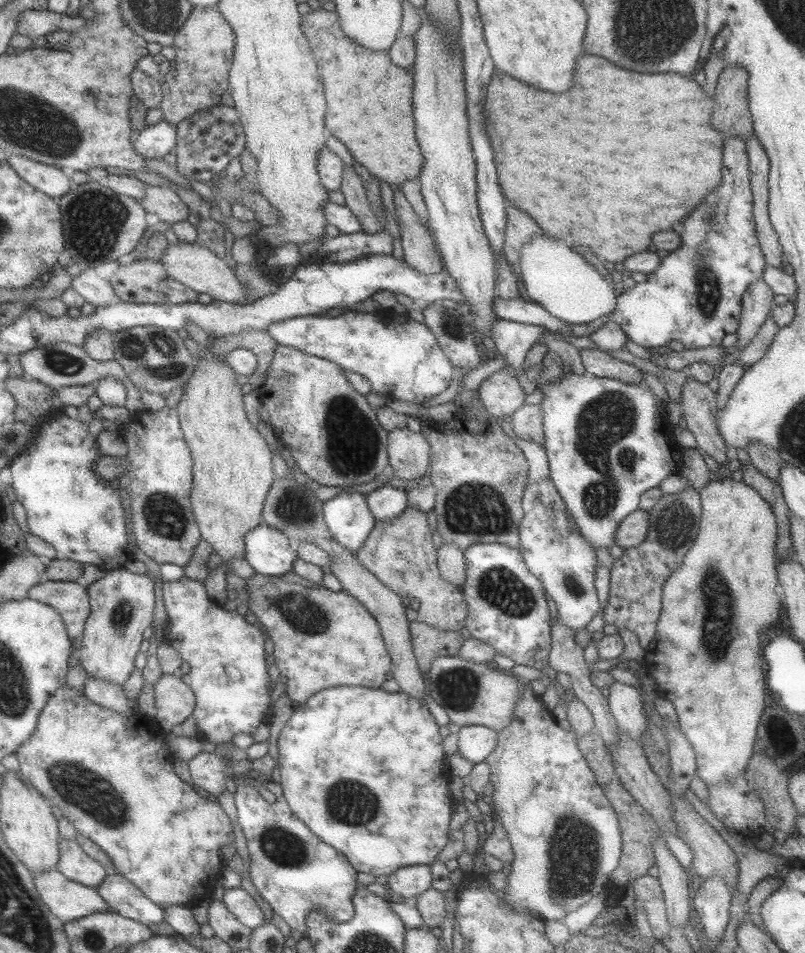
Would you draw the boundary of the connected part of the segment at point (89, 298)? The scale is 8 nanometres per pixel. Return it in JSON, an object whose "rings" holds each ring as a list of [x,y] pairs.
{"rings":[[[94,265],[88,267],[84,272],[73,278],[71,287],[79,292],[87,302],[94,306],[108,306],[118,299],[114,288],[108,280],[100,278],[94,272]]]}

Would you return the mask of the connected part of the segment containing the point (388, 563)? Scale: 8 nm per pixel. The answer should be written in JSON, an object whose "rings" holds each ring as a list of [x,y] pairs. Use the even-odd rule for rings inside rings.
{"rings":[[[406,507],[404,514],[398,515],[394,520],[376,522],[364,546],[356,553],[356,558],[359,564],[400,597],[420,601],[418,621],[438,630],[458,631],[465,627],[468,605],[462,589],[446,582],[440,575],[432,537],[427,514],[414,507]]]}

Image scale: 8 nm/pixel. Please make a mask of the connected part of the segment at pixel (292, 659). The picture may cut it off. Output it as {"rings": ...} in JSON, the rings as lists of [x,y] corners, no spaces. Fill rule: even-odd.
{"rings":[[[255,572],[247,580],[248,601],[241,609],[253,612],[255,621],[262,624],[274,642],[276,667],[281,677],[286,676],[287,696],[295,704],[303,703],[319,690],[332,686],[363,686],[380,688],[388,680],[391,670],[391,658],[387,652],[381,628],[374,615],[356,598],[345,591],[334,592],[326,587],[306,588],[302,584],[286,582],[278,576],[264,576]]]}

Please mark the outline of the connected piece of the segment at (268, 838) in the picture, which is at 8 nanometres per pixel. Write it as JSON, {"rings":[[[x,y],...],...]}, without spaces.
{"rings":[[[266,781],[276,802],[265,800],[253,785],[244,783],[234,792],[238,824],[247,840],[250,857],[249,876],[260,896],[294,929],[305,934],[306,917],[312,909],[322,908],[332,922],[348,922],[355,915],[352,895],[358,871],[333,846],[326,844],[302,822],[283,796],[280,783]]]}

